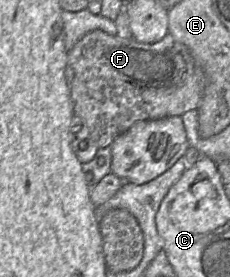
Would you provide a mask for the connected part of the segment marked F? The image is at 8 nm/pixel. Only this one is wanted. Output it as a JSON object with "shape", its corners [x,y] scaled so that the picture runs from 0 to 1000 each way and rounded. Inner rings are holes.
{"shape":[[[417,105],[370,123],[296,188],[291,238],[322,256],[309,354],[322,412],[374,444],[396,502],[430,534],[474,531],[496,502],[578,448],[787,419],[857,394],[891,314],[891,271],[826,181],[735,116],[678,155],[613,155],[583,137],[535,141]]]}

